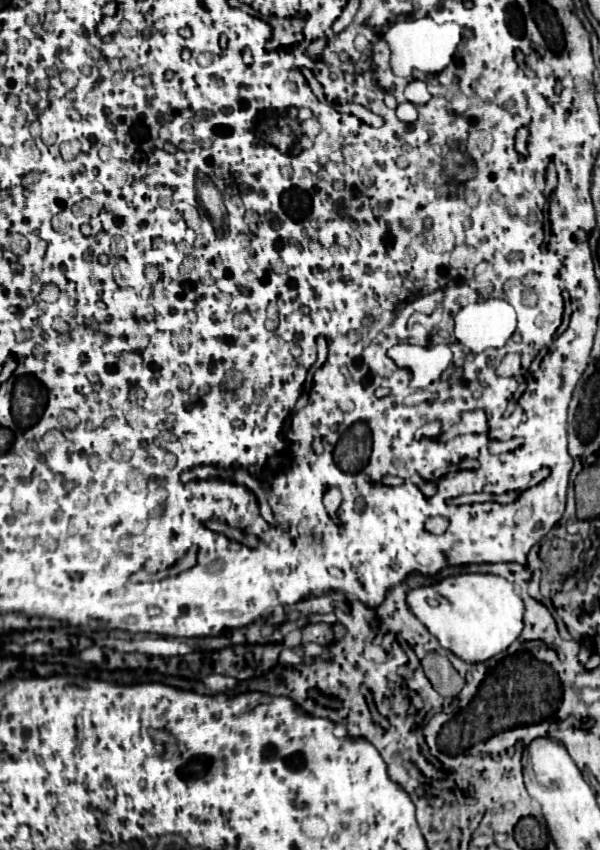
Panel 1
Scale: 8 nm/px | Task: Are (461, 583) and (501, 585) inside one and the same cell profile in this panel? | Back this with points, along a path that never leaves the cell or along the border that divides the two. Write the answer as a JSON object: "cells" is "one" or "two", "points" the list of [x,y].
{"cells":"one","points":[[481,584]]}

